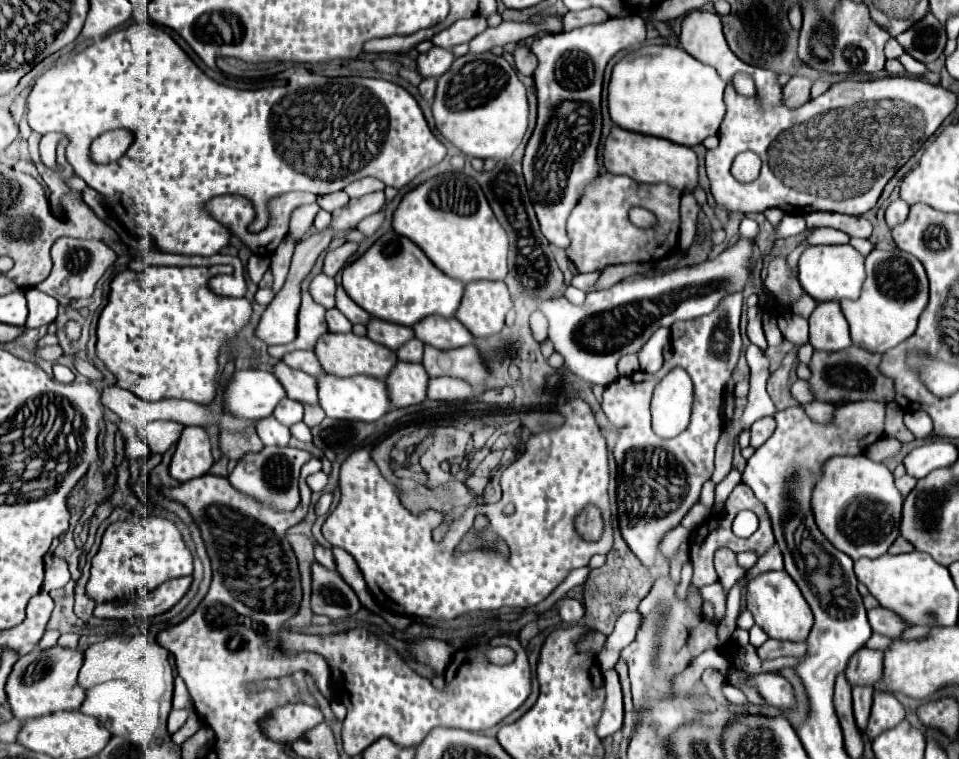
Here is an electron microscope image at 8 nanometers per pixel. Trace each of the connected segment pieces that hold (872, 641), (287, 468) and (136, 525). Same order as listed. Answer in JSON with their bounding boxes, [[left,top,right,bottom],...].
[[865,634,891,650],[229,446,311,510],[87,516,193,602]]

